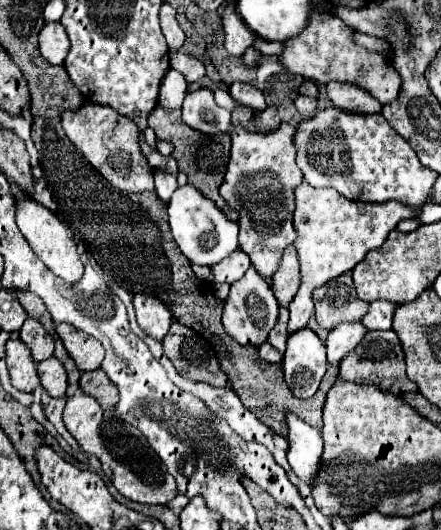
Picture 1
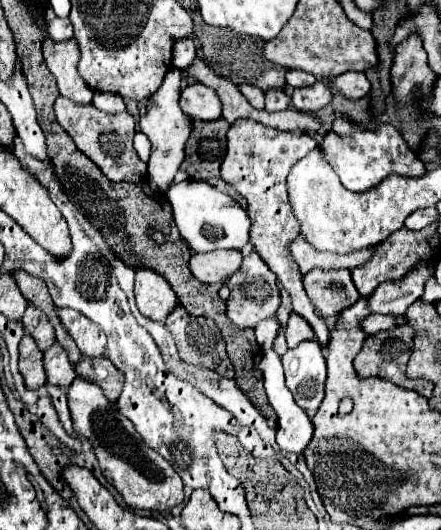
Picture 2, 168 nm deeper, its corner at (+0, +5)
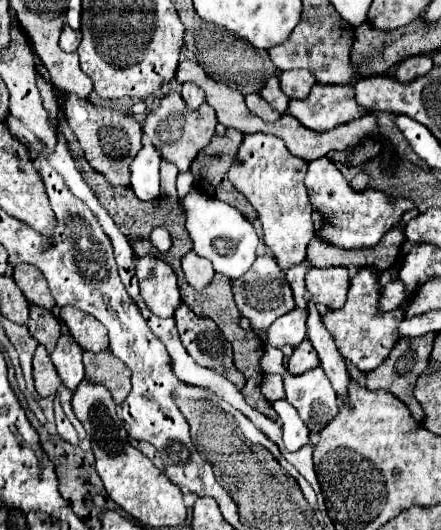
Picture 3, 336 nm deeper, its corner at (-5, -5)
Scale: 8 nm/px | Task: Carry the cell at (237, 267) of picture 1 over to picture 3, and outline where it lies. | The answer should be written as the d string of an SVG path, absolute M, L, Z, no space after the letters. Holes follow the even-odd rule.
M193 250L187 252L181 262L183 262L185 278L187 278L187 282L189 282L195 290L205 288L205 286L209 284L209 280L213 278L213 274L215 274L211 262L205 260L205 258L201 258L201 256L197 256Z

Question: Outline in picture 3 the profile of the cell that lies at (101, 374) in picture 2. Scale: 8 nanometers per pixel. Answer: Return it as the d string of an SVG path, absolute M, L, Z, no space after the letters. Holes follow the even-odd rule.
M109 350L101 354L83 352L83 364L85 364L85 378L89 382L107 386L117 404L121 404L127 398L127 394L131 392L131 372Z

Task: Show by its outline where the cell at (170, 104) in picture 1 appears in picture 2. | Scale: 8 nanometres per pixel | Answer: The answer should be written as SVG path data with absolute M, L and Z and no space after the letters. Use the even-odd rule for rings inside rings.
M172 68L162 86L156 90L156 94L152 94L152 98L148 100L148 112L144 118L140 118L140 128L142 132L150 138L152 142L152 154L148 160L148 182L152 186L152 190L162 190L166 192L184 160L184 144L190 136L192 130L192 122L190 118L180 110L179 97L181 95L182 72L177 68Z

